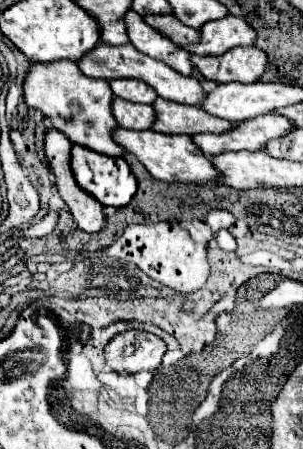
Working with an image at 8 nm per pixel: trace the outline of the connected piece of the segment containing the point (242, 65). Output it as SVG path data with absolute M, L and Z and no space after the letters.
M235 47L223 55L191 55L191 63L205 79L217 83L255 83L265 71L267 55L259 47Z

